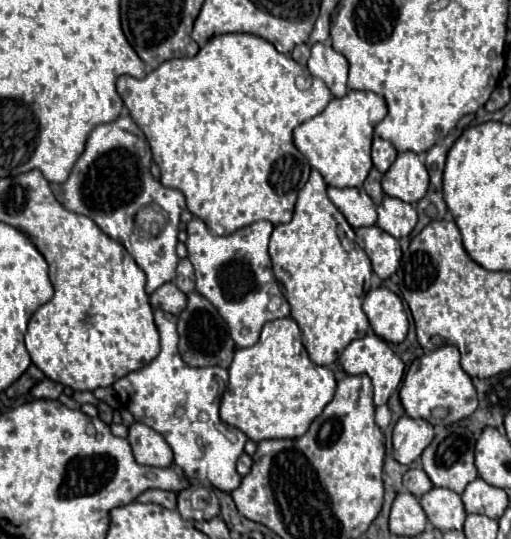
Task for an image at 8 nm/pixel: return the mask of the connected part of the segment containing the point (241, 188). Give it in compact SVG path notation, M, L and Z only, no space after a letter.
M226 33L226 35L216 35L212 37L200 51L196 57L184 57L184 59L170 59L164 61L158 69L154 69L150 75L146 75L144 79L134 79L134 77L120 77L118 79L118 93L124 101L124 105L130 111L130 117L136 121L136 125L144 131L146 139L150 145L152 159L156 161L156 165L160 167L160 181L166 187L174 187L178 191L184 193L186 199L186 208L196 215L198 219L202 219L216 235L232 235L234 231L252 225L254 221L266 219L274 225L280 223L288 223L292 219L294 213L294 205L296 205L296 197L298 191L306 185L308 177L310 177L310 165L306 161L306 157L292 145L292 131L294 127L298 127L300 123L312 119L314 115L322 113L324 107L330 103L332 93L326 87L326 83L322 79L314 77L314 83L311 74L306 66L300 67L290 55L278 53L276 47L272 43L268 43L266 39L258 37L258 35L250 35L250 33Z

